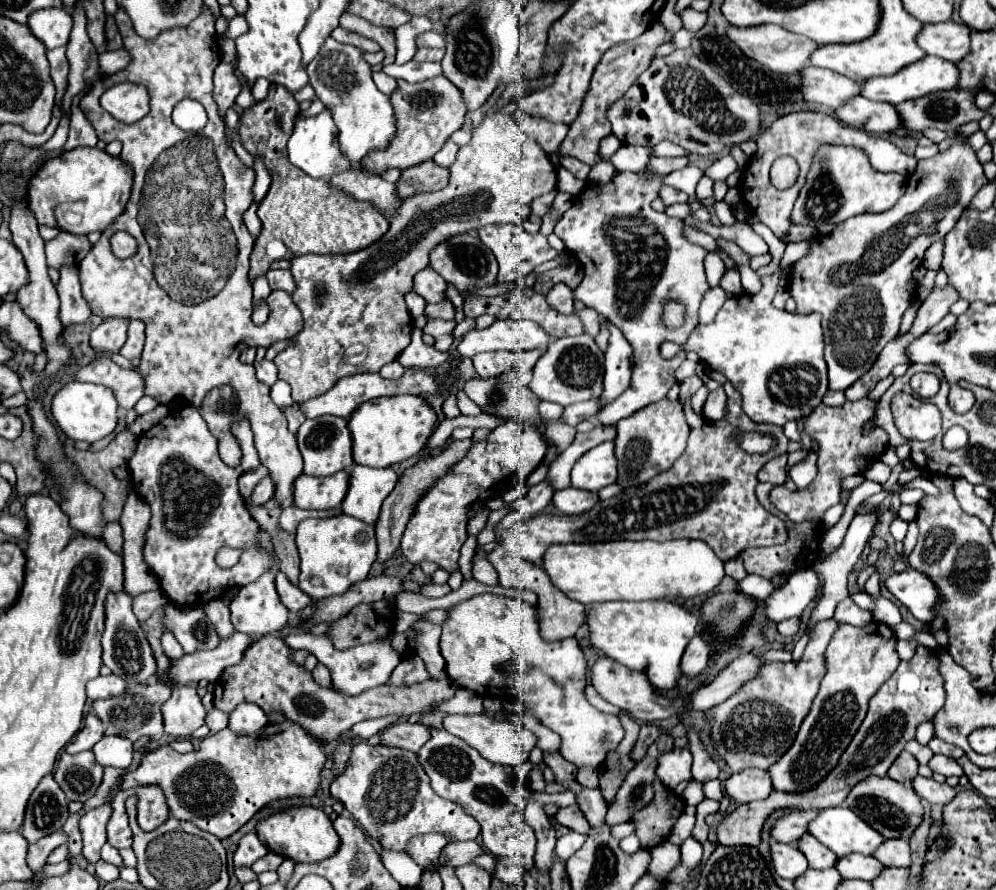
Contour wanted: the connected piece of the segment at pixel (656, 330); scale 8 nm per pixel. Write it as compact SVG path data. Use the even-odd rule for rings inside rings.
M647 169L645 173L647 175L639 175L631 171L615 171L609 183L589 185L573 203L573 207L565 211L565 215L555 225L555 235L565 243L567 253L575 255L581 261L585 271L583 281L575 289L575 299L583 301L587 307L595 309L599 315L603 315L613 325L617 325L625 335L625 339L629 341L629 345L633 347L633 381L623 395L619 395L607 409L601 409L597 413L597 421L603 425L615 425L619 419L633 415L645 405L661 401L667 395L667 391L675 385L677 381L675 371L685 361L685 353L679 353L673 359L665 361L659 351L661 343L673 341L683 345L687 341L689 333L699 323L699 303L703 299L703 293L709 289L703 269L703 257L707 255L707 251L685 239L681 219L667 217L665 213L657 213L655 209L651 209L651 201L659 197L659 189L663 187L663 181L659 173L655 173L653 169ZM663 297L675 297L687 307L687 321L681 329L669 331L659 323Z

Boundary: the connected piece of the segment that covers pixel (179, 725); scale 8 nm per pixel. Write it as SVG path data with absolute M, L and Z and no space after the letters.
M175 687L173 695L163 703L163 721L165 721L165 733L179 739L189 737L195 729L199 729L205 723L205 707L191 687Z

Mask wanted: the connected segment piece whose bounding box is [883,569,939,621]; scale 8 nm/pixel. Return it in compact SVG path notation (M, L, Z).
M907 569L901 573L895 573L887 577L883 583L891 595L895 595L919 621L929 621L931 619L931 609L935 607L937 593L935 585L923 577L923 573L915 569Z

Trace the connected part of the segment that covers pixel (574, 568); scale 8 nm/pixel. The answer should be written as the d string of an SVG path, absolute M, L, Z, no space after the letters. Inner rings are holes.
M675 539L675 541L605 541L605 543L565 543L549 545L543 555L543 571L551 583L583 605L599 601L643 601L663 597L695 597L711 593L723 579L723 561L719 561L713 549L705 541L697 539Z

